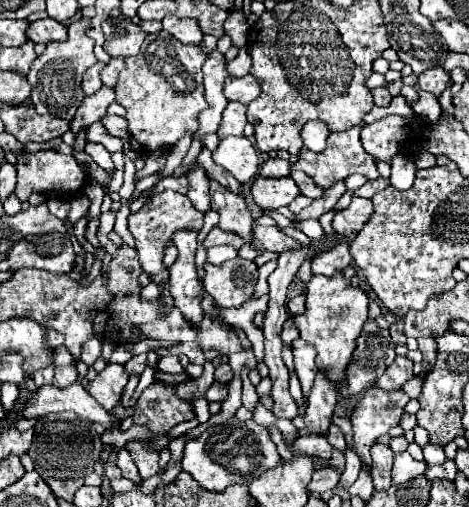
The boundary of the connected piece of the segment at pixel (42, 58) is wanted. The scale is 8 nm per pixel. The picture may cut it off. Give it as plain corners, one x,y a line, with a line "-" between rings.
80,18
68,26
68,38
62,42
48,42
44,54
40,54
28,72
28,82
32,84
32,102
38,114
62,116
68,122
74,118
78,106
84,100
82,74
86,68
94,66
98,60
94,56
94,40
86,36
88,18

